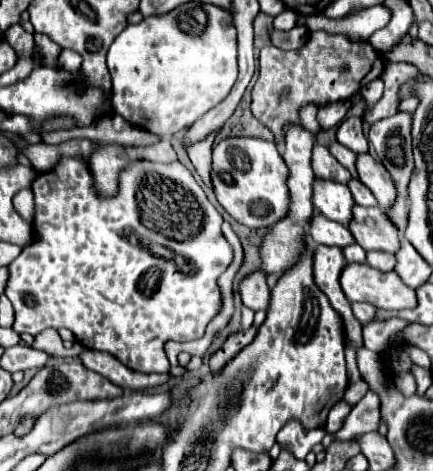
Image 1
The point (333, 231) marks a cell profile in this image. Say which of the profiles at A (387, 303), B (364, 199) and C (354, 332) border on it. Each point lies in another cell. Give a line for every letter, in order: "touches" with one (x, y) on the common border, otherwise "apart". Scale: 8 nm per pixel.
A: apart
B: apart
C: touches (328, 245)

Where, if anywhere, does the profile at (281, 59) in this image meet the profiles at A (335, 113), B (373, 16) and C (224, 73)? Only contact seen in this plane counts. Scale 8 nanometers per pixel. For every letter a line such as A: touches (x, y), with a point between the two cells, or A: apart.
A: touches (333, 102)
B: touches (340, 34)
C: apart

